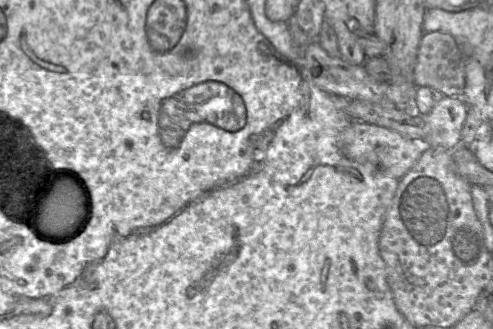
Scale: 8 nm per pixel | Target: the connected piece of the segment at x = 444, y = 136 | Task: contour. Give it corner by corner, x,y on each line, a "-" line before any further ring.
445,96
440,100
429,114
424,117
426,121
426,136
424,142
420,142
424,147
443,147
455,149
461,144
462,127
468,112
468,105
461,97

